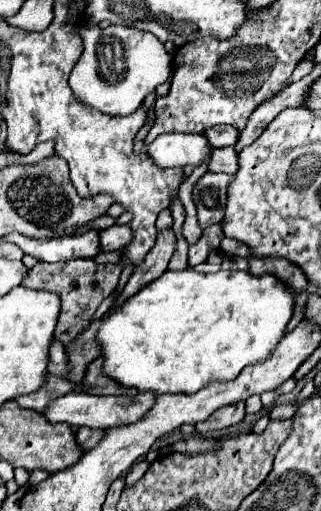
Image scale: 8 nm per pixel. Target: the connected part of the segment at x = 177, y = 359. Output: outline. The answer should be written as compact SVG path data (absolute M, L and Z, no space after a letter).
M184 269L184 271L166 271L160 279L152 281L148 287L144 287L140 293L132 295L124 307L116 309L100 327L98 331L98 343L102 345L102 355L104 355L104 373L122 383L124 387L136 387L140 391L154 391L158 395L162 393L196 393L198 389L210 385L212 381L230 381L240 375L240 371L248 365L264 363L276 345L282 341L286 335L286 325L290 323L294 313L294 291L280 281L274 275L252 275L248 271L218 271L218 273L198 273L194 269Z

